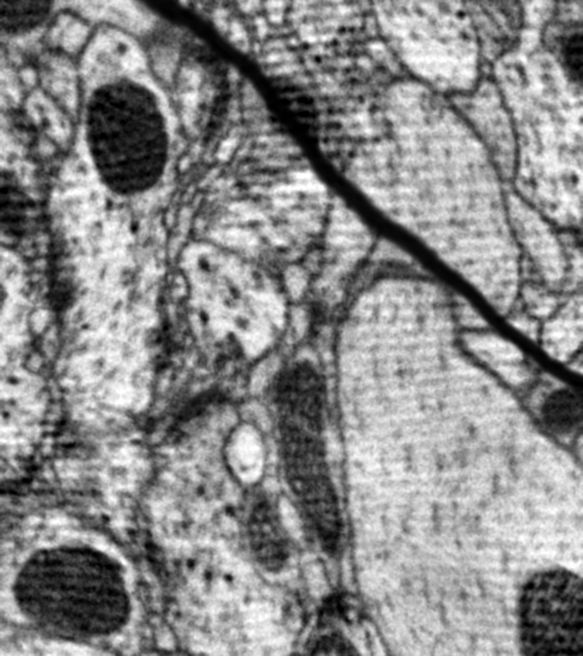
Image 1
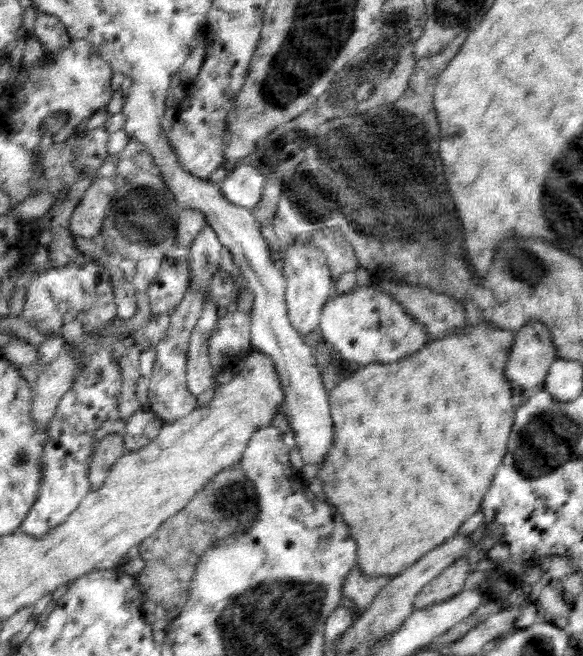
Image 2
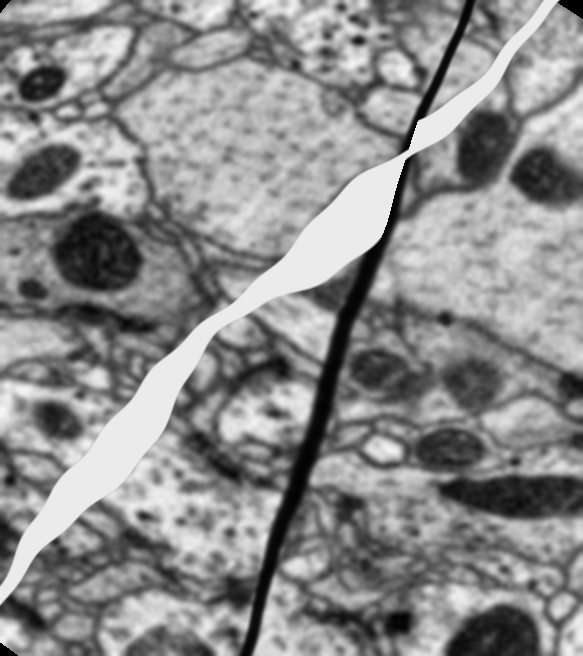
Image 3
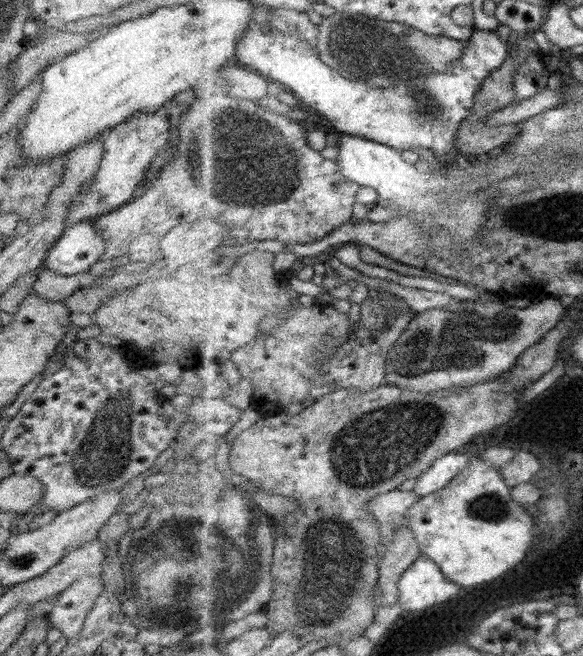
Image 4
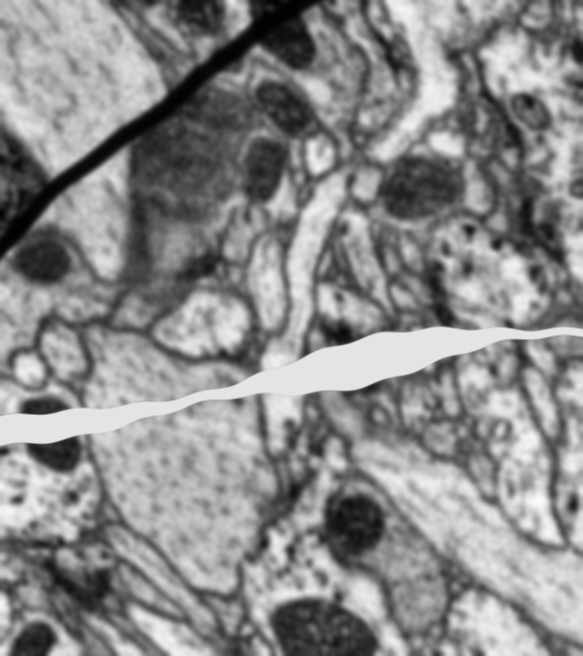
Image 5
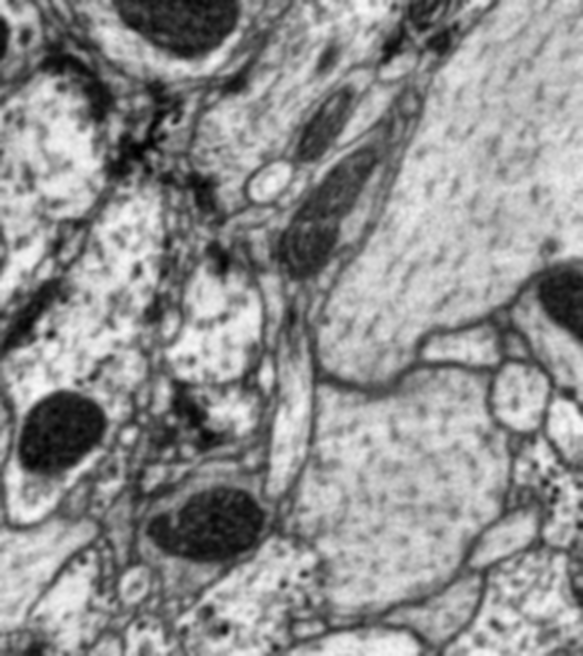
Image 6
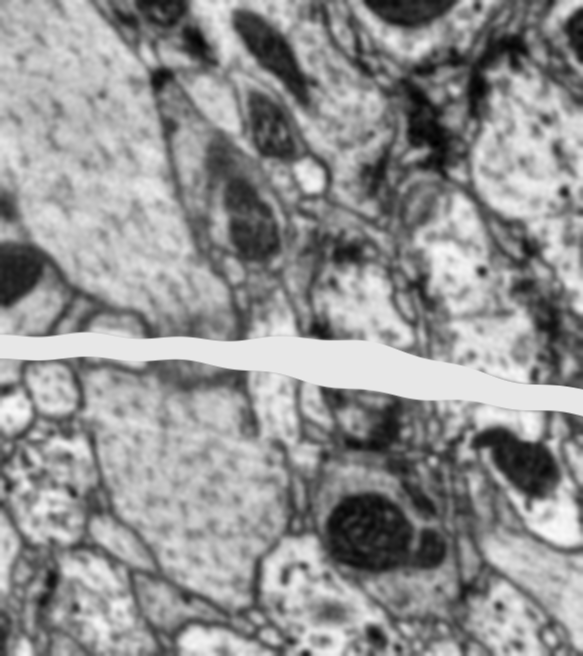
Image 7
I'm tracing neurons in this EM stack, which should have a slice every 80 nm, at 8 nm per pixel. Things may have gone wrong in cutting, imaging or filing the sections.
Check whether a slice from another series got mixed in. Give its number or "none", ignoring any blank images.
4

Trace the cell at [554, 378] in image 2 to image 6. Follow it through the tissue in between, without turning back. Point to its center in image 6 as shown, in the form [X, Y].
[566, 428]

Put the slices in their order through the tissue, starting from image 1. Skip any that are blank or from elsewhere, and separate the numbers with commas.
1, 6, 7, 3, 5, 2

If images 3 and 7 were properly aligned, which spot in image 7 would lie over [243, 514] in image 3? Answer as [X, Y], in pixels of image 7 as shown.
[461, 287]

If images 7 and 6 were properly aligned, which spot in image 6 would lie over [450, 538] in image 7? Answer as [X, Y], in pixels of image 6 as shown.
[142, 518]

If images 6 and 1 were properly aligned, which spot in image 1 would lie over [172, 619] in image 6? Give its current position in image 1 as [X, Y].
[277, 17]

